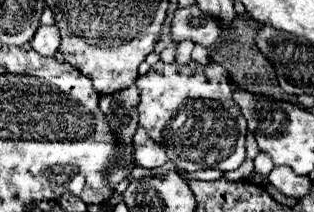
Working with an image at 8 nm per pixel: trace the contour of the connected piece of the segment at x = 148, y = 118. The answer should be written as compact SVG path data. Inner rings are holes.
M156 62L146 74L138 76L140 126L148 136L166 148L170 160L184 174L198 170L236 170L244 158L246 118L232 100L226 68L210 62L196 70L182 64Z

